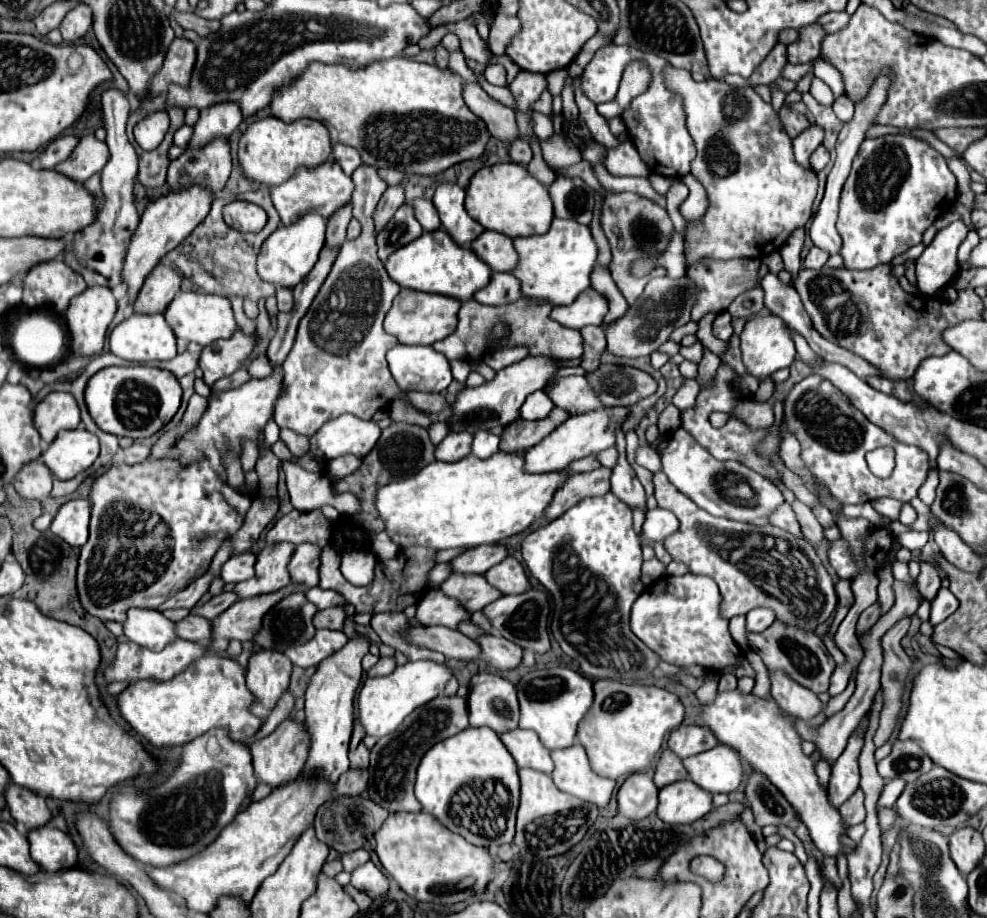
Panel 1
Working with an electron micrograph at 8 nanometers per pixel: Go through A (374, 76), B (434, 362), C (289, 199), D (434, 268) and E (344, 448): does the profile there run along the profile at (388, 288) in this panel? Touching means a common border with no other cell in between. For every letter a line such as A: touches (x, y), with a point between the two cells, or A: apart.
A: touches (369, 164)
B: touches (389, 370)
C: touches (353, 186)
D: touches (390, 276)
E: touches (338, 416)

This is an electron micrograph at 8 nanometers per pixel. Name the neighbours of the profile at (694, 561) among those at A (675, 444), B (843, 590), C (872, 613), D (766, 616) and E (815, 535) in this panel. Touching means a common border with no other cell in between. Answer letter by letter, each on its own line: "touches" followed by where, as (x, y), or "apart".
A: touches (703, 508)
B: touches (836, 594)
C: apart
D: touches (765, 607)
E: touches (808, 541)

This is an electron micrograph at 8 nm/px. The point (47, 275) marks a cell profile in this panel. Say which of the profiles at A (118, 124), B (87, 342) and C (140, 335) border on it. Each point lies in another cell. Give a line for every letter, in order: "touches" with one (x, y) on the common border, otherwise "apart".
A: touches (72, 268)
B: touches (72, 298)
C: apart

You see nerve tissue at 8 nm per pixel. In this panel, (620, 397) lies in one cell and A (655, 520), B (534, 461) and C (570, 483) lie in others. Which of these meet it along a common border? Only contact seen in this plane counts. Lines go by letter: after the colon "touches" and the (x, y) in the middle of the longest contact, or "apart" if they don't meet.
A: apart
B: touches (616, 406)
C: apart

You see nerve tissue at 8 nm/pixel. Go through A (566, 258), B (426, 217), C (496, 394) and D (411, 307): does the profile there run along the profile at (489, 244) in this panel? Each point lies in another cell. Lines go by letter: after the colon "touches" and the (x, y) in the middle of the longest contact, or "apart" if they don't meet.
A: touches (517, 253)
B: apart
C: apart
D: apart

